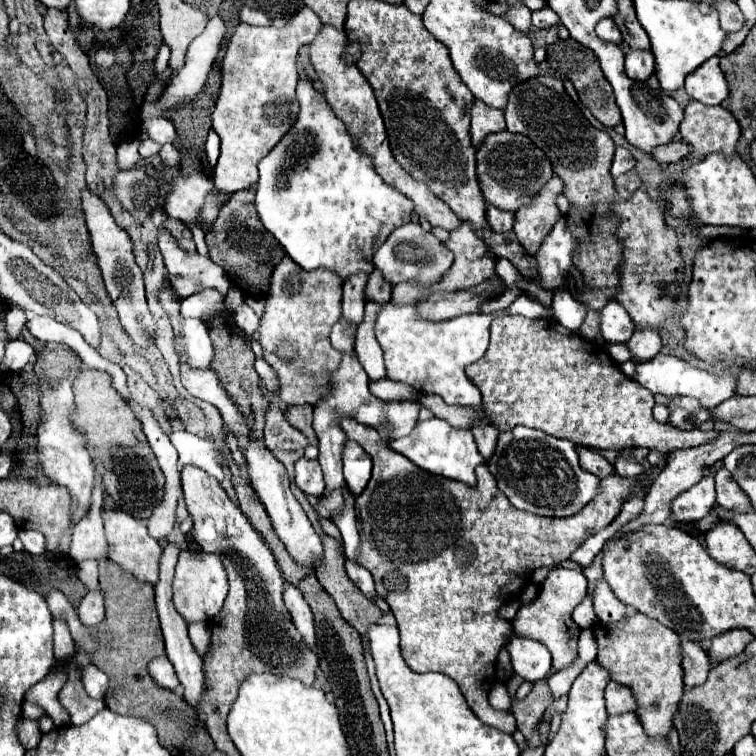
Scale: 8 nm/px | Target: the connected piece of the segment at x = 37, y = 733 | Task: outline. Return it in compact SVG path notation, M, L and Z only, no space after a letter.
M21 718L17 732L19 732L19 742L23 744L25 750L35 748L41 740L41 730L39 730L39 724L35 720L23 720Z

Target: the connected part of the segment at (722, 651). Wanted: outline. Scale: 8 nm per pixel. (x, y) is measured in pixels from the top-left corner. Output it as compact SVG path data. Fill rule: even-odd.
M731 630L725 634L715 636L715 640L711 640L711 648L709 648L709 658L713 662L723 662L731 656L737 656L739 652L745 650L745 646L753 640L751 632L743 632L743 630Z

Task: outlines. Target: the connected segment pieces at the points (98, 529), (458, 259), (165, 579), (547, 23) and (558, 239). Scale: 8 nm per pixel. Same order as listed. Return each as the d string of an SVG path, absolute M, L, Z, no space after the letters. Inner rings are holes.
M99 482L93 488L93 504L85 518L81 518L73 526L73 544L69 556L77 562L95 558L99 560L99 552L107 550L105 534L103 534L103 520L101 520L101 506L103 506L103 490Z
M463 222L457 230L453 230L445 244L455 254L455 262L435 286L435 292L467 290L495 276L495 254L475 234L469 222Z
M167 544L165 550L163 550L163 556L161 556L161 578L159 578L159 584L155 586L157 594L155 594L155 602L157 602L157 612L159 612L159 620L161 620L161 630L163 630L163 638L165 638L165 648L167 648L167 658L171 660L171 664L175 666L177 670L177 676L185 688L185 700L197 708L197 702L199 702L199 696L203 692L203 684L205 684L205 678L203 678L203 660L197 656L197 652L193 650L193 644L189 640L189 634L187 634L187 624L185 620L177 614L175 606L173 606L173 600L171 600L171 580L173 580L173 570L175 570L175 564L177 564L177 554L179 550L173 546L173 544Z
M549 6L541 8L541 10L535 10L531 20L533 20L533 26L537 26L537 28L551 28L551 26L559 24L559 16Z
M561 216L561 220L555 224L555 228L545 238L543 246L535 256L539 264L539 276L541 276L543 288L557 290L563 284L567 272L573 266L575 248L577 248L577 242L567 230L567 220Z

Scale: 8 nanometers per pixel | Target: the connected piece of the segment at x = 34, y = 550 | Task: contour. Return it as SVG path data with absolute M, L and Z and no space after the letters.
M21 528L19 530L19 540L23 542L25 550L31 552L31 554L43 554L45 552L45 542L43 542L43 536L35 530L27 530L27 528Z

